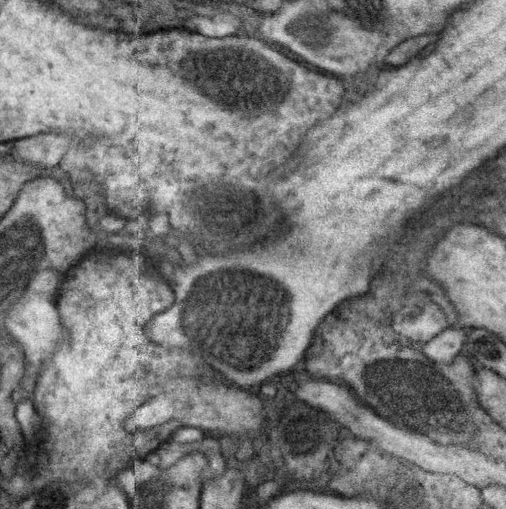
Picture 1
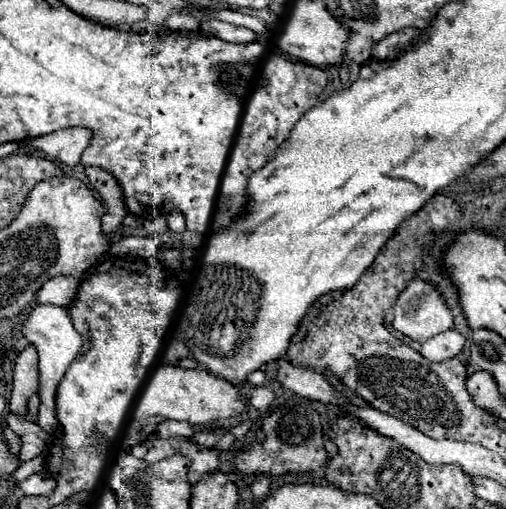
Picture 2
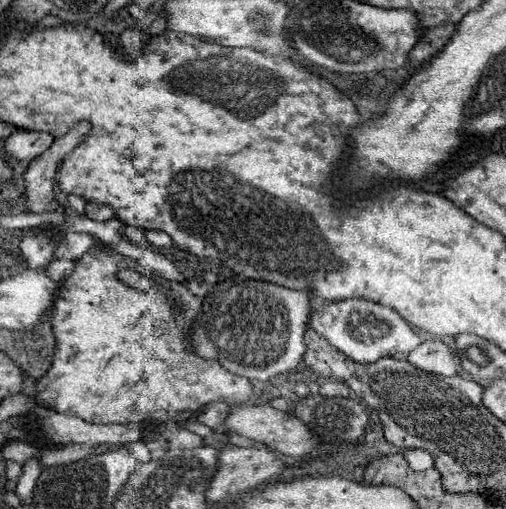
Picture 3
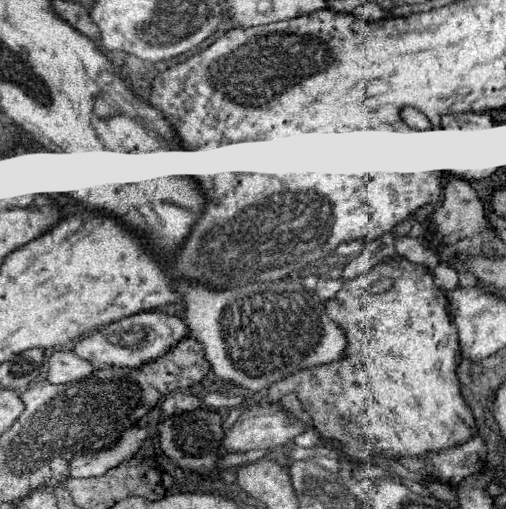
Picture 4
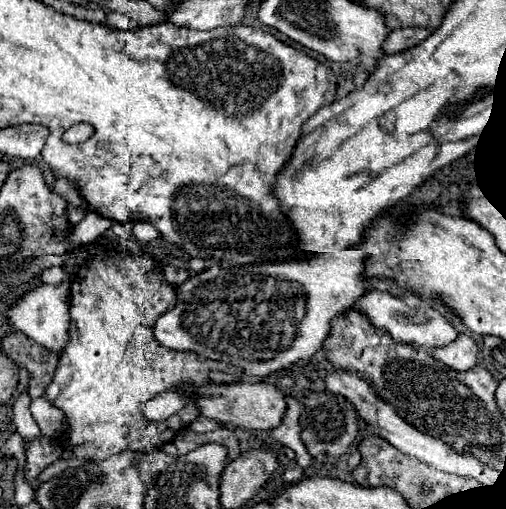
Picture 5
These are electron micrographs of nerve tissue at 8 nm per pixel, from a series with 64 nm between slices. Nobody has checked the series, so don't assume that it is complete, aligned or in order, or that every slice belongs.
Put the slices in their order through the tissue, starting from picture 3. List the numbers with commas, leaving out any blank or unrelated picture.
3, 4, 5, 1, 2

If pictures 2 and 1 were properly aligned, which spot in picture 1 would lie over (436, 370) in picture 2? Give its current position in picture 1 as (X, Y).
(440, 368)

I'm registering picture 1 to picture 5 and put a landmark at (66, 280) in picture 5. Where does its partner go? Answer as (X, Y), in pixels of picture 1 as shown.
(53, 279)

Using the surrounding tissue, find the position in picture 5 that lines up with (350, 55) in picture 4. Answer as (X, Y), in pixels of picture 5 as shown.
(140, 69)

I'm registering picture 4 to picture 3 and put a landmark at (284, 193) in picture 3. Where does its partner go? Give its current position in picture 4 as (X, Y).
(224, 212)

